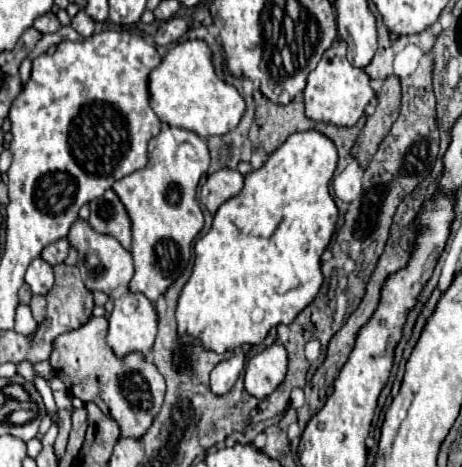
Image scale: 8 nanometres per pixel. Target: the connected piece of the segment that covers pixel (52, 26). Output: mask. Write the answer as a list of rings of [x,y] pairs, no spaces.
[[[47,13],[47,15],[39,17],[39,19],[33,23],[33,27],[35,27],[39,33],[55,33],[55,31],[61,29],[61,23],[57,21],[55,13]]]

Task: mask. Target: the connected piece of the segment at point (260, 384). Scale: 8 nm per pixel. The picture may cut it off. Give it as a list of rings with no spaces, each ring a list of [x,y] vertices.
[[[273,343],[261,353],[253,355],[245,369],[245,391],[257,399],[267,397],[279,387],[287,373],[287,351],[283,345]]]

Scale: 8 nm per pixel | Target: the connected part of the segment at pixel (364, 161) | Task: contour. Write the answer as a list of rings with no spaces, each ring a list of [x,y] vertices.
[[[395,75],[387,77],[381,85],[381,93],[377,95],[377,109],[371,117],[367,117],[367,123],[353,147],[353,157],[359,159],[361,167],[367,167],[373,153],[377,151],[379,143],[389,133],[391,125],[399,117],[399,105],[401,105],[401,85]]]

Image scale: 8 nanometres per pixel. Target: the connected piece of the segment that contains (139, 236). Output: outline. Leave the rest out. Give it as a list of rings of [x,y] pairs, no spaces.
[[[163,127],[149,143],[149,163],[113,185],[113,191],[131,219],[131,257],[135,275],[129,283],[129,291],[143,293],[151,303],[171,287],[191,259],[193,239],[203,229],[203,213],[195,193],[207,167],[209,149],[205,139],[179,127]]]

